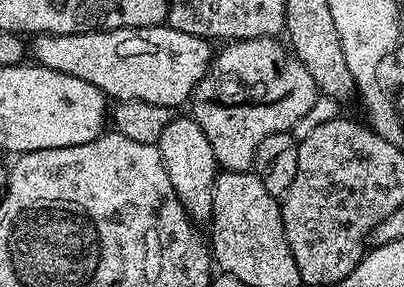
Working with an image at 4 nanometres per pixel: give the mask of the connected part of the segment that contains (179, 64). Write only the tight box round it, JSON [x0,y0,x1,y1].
[31,25,215,109]

